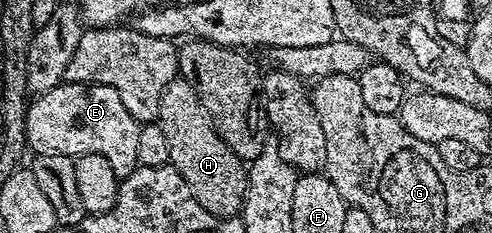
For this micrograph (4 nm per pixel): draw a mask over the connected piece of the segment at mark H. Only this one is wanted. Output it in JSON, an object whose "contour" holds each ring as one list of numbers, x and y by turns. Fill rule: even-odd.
{"contour":[[183,79,172,80,163,90,159,102,159,114,155,122,163,130,167,138,167,146,171,149,169,164,183,178,183,182,187,182,195,202,199,202,199,206,203,206,203,210,207,210,207,214,212,216,236,217,245,204,245,191,249,189,247,164,230,150,227,142,223,142,223,138,213,125,213,119,201,104,197,91]]}

